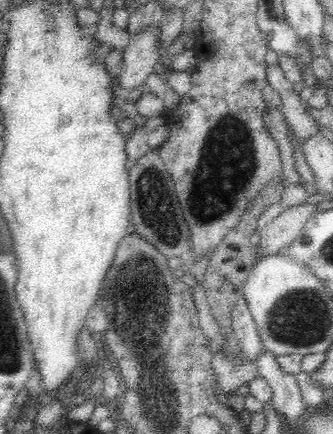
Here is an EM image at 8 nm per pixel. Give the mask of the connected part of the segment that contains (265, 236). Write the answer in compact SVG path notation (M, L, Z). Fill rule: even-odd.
M312 203L288 207L279 217L260 229L258 253L266 257L282 252L282 249L292 244L306 221L316 212L316 205Z

